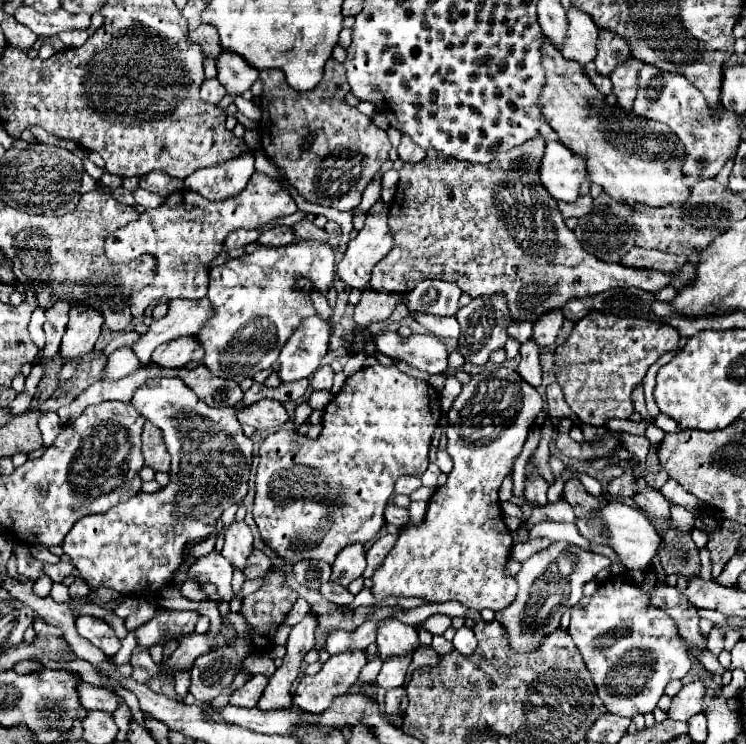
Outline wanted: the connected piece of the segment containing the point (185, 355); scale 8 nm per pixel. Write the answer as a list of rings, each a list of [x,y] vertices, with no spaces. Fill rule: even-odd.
[[[183,336],[163,346],[157,346],[151,354],[151,362],[163,368],[183,368],[191,360],[201,360],[203,348],[193,336]]]

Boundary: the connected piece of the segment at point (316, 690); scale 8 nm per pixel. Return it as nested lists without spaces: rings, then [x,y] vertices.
[[[347,650],[331,656],[319,674],[301,678],[293,696],[293,704],[311,714],[327,710],[335,696],[345,694],[355,684],[365,664],[365,650]]]

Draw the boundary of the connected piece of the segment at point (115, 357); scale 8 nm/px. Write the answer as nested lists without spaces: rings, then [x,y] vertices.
[[[119,348],[107,358],[105,368],[103,368],[103,378],[119,380],[119,378],[125,378],[125,376],[141,370],[141,368],[145,368],[145,366],[139,364],[139,360],[131,348]]]

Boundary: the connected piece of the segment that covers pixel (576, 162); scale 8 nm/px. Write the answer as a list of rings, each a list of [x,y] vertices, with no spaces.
[[[547,142],[545,156],[541,158],[541,164],[539,164],[539,182],[555,200],[575,202],[579,198],[579,184],[585,178],[587,178],[587,170],[585,170],[585,160],[581,156],[575,156],[561,142]]]

